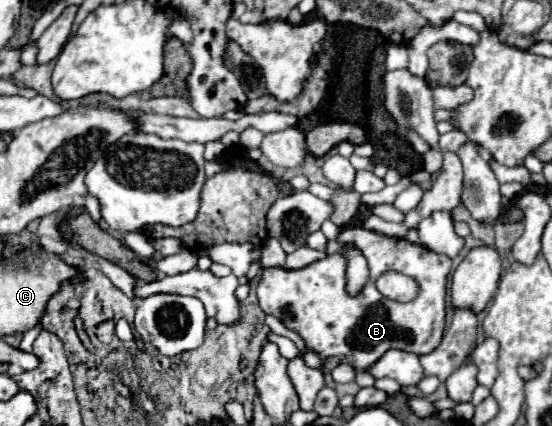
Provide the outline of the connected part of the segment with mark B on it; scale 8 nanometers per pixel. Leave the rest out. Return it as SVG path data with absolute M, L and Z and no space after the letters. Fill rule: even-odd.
M360 226L344 228L338 240L342 244L356 244L368 260L370 280L358 296L350 296L344 290L344 256L330 254L300 270L266 268L258 284L262 310L274 314L286 328L298 332L308 350L314 350L320 358L348 358L348 364L354 370L370 368L390 348L400 348L418 356L430 354L440 344L444 332L446 276L452 260L428 250L426 246L370 232ZM386 270L414 278L420 288L418 296L404 304L386 300L376 288L376 280Z

